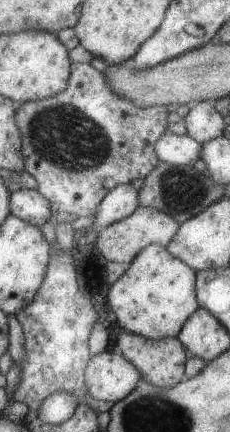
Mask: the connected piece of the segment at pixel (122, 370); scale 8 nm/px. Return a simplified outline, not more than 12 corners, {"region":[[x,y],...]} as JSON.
{"region":[[118,351],[92,354],[87,392],[126,398],[139,370]]}

